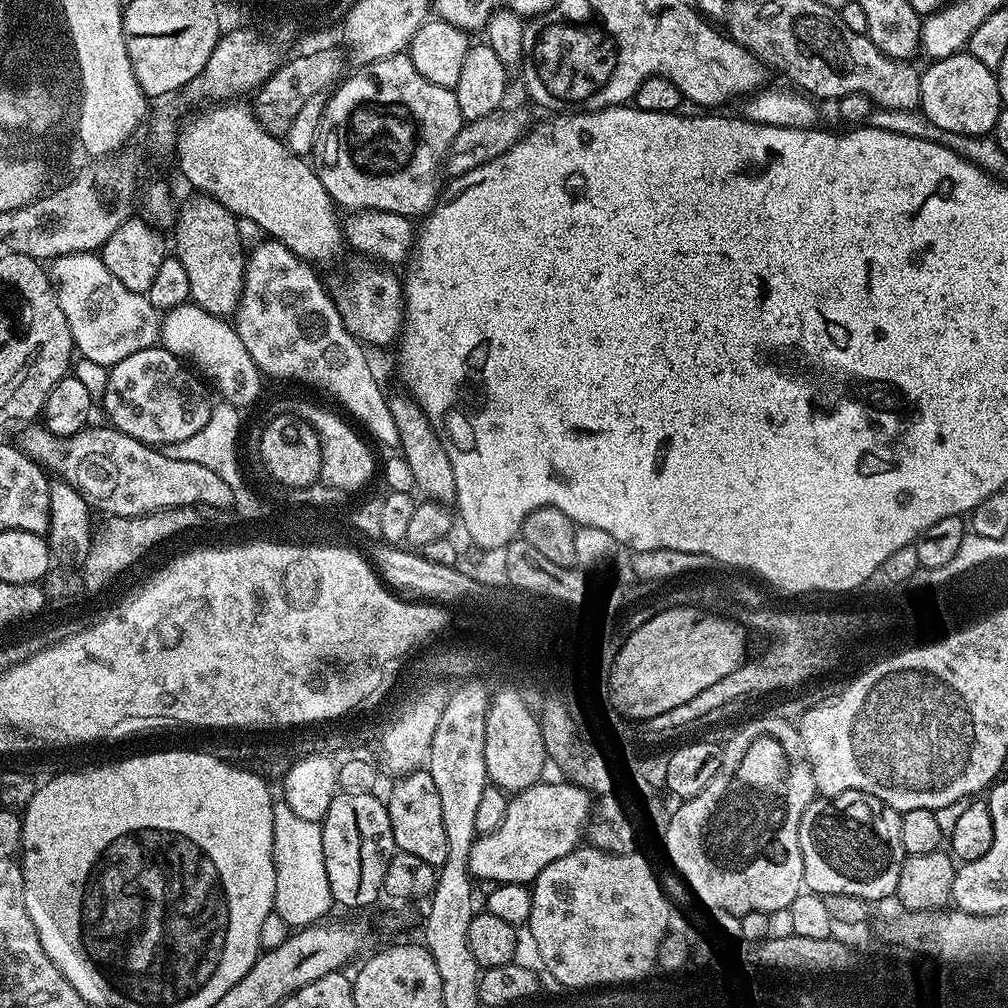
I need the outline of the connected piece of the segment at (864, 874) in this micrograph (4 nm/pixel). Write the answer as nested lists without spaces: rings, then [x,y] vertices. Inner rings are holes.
[[[868,796],[865,799],[865,804],[863,804],[863,799],[860,798],[852,798],[856,800],[852,800],[849,804],[840,804],[844,802],[837,802],[832,798],[822,798],[822,806],[820,806],[820,812],[814,816],[814,822],[812,822],[812,826],[800,826],[800,828],[810,828],[810,836],[812,836],[812,840],[814,840],[814,844],[816,844],[816,850],[818,850],[818,854],[820,854],[820,858],[834,870],[834,874],[840,874],[840,876],[844,876],[844,878],[848,878],[848,880],[852,880],[852,882],[858,882],[858,884],[868,884],[868,882],[880,882],[878,878],[882,878],[884,874],[902,874],[902,862],[904,861],[904,857],[906,855],[903,842],[902,842],[902,826],[900,825],[901,817],[896,813],[893,808],[889,808],[887,804],[884,803],[883,800],[878,799],[876,796]]]

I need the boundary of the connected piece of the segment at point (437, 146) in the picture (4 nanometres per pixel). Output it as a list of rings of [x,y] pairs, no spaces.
[[[406,54],[382,58],[373,64],[357,67],[355,71],[356,73],[333,96],[329,95],[327,97],[328,105],[322,118],[320,139],[318,141],[318,157],[320,156],[318,171],[322,186],[326,186],[330,198],[341,209],[343,207],[348,208],[344,210],[367,210],[373,208],[374,210],[386,210],[394,214],[402,214],[409,218],[423,217],[428,209],[436,203],[438,195],[436,171],[437,174],[441,171],[442,163],[452,148],[455,135],[458,134],[460,128],[466,123],[458,110],[458,98],[455,91],[450,88],[443,88],[442,86],[434,86],[434,82],[429,82],[426,78],[422,78],[422,74],[418,74],[418,70],[414,70],[414,62]]]

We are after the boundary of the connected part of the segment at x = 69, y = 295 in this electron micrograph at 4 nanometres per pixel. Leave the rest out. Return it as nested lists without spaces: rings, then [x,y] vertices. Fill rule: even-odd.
[[[80,252],[59,256],[51,261],[50,279],[56,289],[58,306],[62,306],[62,314],[66,314],[75,351],[79,355],[81,352],[90,363],[101,364],[101,369],[107,370],[122,362],[122,358],[130,358],[130,354],[138,354],[138,350],[151,348],[159,341],[161,313],[151,305],[145,293],[126,290],[126,286],[106,270],[99,255]]]

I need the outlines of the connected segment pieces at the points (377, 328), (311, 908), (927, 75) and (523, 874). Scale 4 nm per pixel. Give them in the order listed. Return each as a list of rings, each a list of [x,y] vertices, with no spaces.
[[[352,258],[344,264],[341,276],[327,277],[328,295],[346,326],[346,330],[355,340],[365,346],[380,348],[397,339],[402,323],[406,318],[404,303],[404,285],[397,269],[381,266],[372,258]]]
[[[283,802],[273,803],[272,817],[272,857],[276,875],[272,906],[289,929],[299,930],[323,921],[324,915],[334,908],[330,878],[326,878],[326,860],[322,858],[322,827],[298,818],[298,814],[294,814],[294,810],[290,810],[290,806]]]
[[[967,50],[953,56],[941,56],[920,73],[920,107],[935,126],[954,134],[987,136],[993,131],[1000,117],[1001,103],[996,73],[982,66]]]
[[[545,782],[534,783],[515,793],[507,801],[500,824],[475,837],[467,869],[477,881],[527,885],[550,862],[575,851],[590,807],[589,793],[567,782]]]

